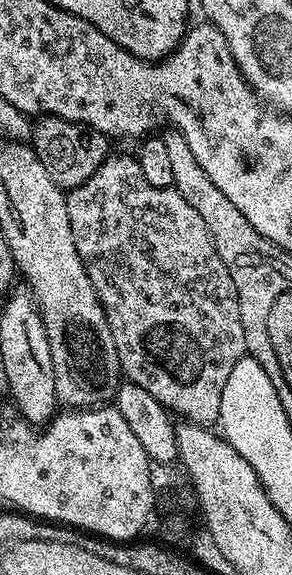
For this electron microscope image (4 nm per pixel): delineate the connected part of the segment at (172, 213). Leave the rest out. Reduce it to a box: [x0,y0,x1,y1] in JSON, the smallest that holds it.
[66,155,245,426]

